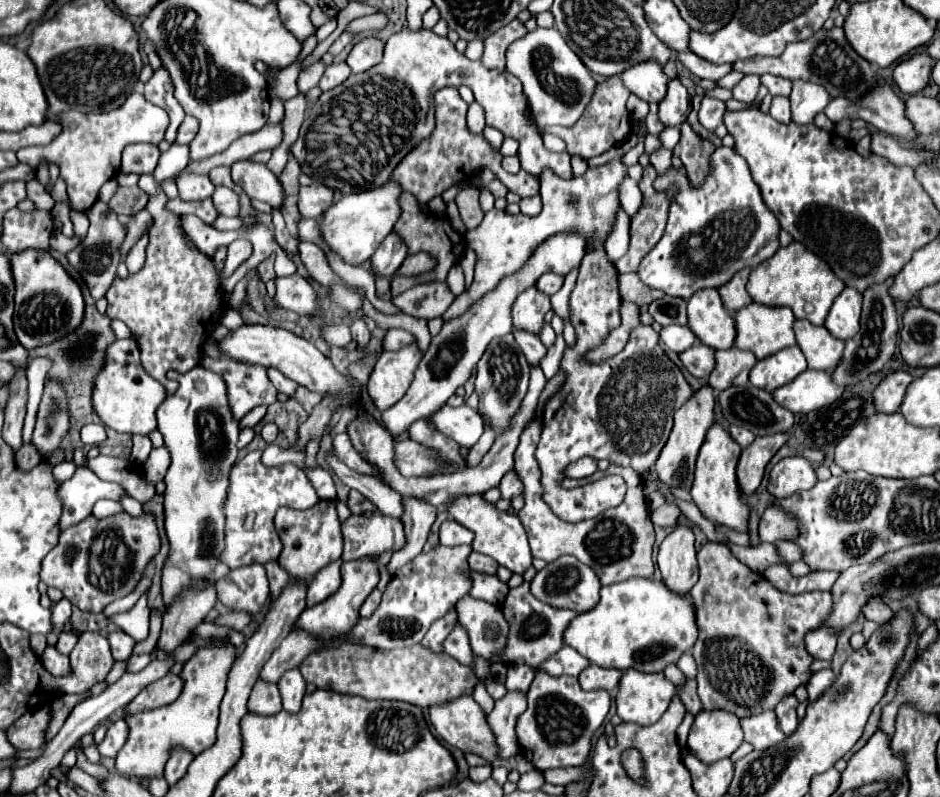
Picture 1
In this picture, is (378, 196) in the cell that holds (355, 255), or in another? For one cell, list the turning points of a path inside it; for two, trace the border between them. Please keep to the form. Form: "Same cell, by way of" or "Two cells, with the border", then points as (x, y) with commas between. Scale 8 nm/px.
Same cell, by way of (359, 226)

